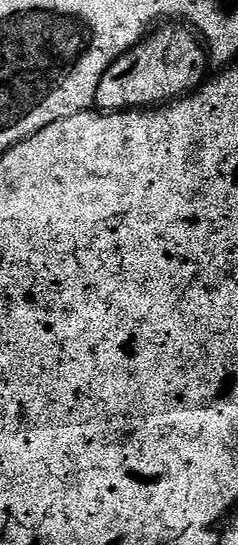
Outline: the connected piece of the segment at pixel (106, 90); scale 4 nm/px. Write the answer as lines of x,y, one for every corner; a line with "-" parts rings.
164,22
106,70
94,104
101,112
135,112
167,104
195,92
204,83
207,68
210,57
201,37
183,22

